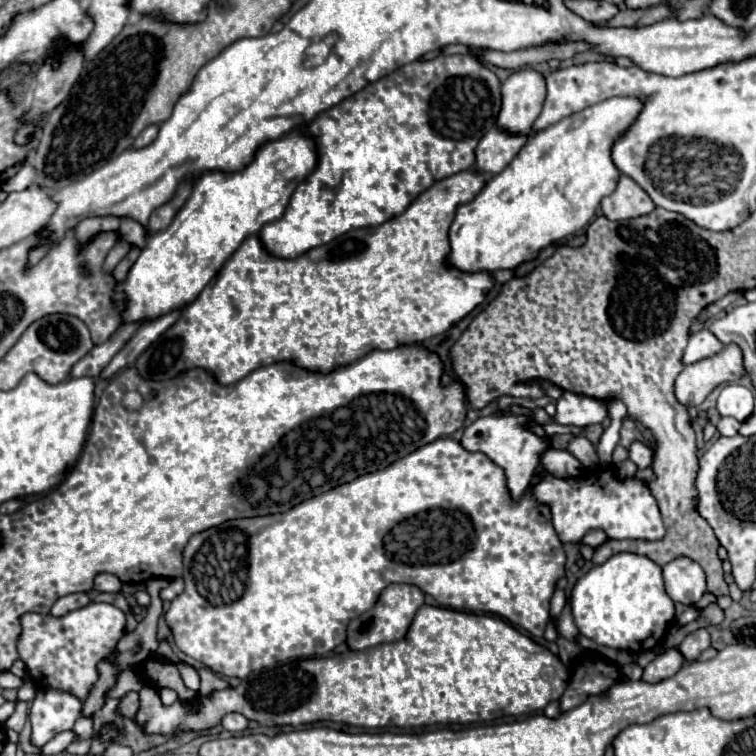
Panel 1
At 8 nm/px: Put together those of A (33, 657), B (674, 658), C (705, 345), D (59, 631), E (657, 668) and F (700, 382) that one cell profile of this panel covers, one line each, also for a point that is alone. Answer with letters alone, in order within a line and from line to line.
A D
B E
C
F

